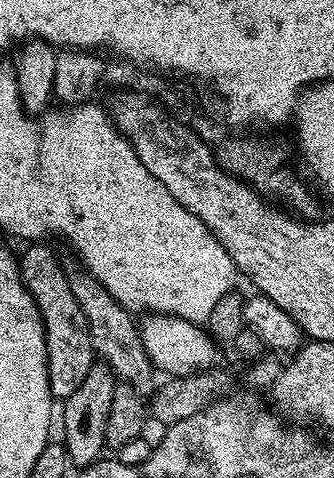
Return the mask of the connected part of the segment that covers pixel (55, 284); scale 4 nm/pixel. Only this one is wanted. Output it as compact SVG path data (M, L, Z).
M33 243L25 254L20 254L21 278L26 289L32 293L41 322L45 328L47 347L47 375L54 398L64 399L72 395L83 383L87 371L95 364L95 354L88 333L87 319L79 307L78 300L71 293L66 266L61 266L48 244Z

